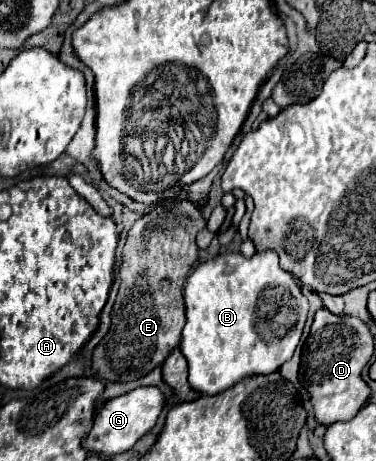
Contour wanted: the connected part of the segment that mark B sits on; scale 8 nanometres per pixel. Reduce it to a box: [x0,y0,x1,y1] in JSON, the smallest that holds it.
[180,251,308,395]

